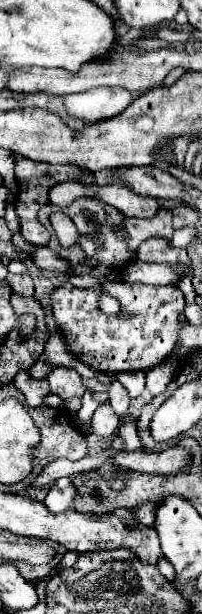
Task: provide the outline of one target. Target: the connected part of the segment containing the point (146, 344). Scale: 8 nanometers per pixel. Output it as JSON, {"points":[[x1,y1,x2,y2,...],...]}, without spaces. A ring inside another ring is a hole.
{"points":[[69,281,51,293,51,307,57,323,57,331,63,335,69,351,75,359,93,367,99,373,121,371,145,371,165,361,177,339,177,317,183,313,185,299,173,285,139,285,127,281,111,281,103,285,103,291,117,297,121,311,127,317,107,317,97,309,99,295,95,289,77,289]]}

